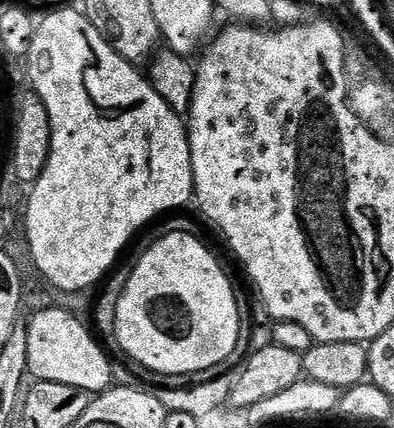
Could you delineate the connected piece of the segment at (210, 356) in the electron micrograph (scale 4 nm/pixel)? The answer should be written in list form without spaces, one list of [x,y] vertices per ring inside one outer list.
[[[166,234],[159,242],[154,242],[142,254],[142,259],[134,262],[134,271],[128,280],[128,288],[118,301],[118,309],[114,312],[114,334],[118,338],[117,345],[132,360],[136,360],[145,370],[151,370],[157,374],[191,374],[192,372],[204,372],[213,366],[221,367],[234,354],[238,346],[238,337],[242,334],[242,318],[238,315],[238,298],[234,295],[234,286],[230,283],[228,275],[222,271],[220,263],[214,259],[214,254],[198,238],[190,234]]]

